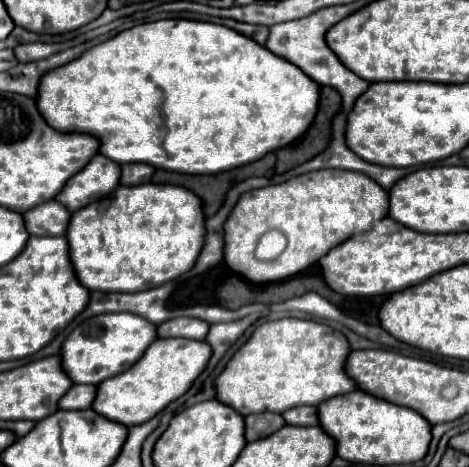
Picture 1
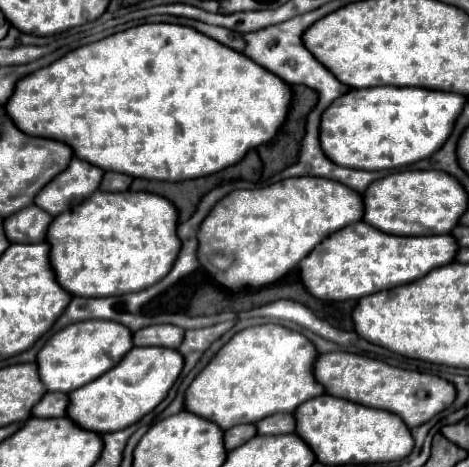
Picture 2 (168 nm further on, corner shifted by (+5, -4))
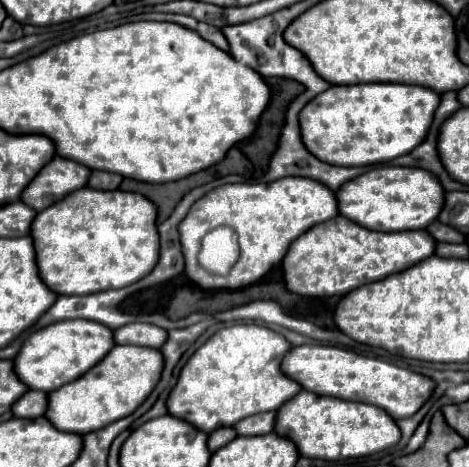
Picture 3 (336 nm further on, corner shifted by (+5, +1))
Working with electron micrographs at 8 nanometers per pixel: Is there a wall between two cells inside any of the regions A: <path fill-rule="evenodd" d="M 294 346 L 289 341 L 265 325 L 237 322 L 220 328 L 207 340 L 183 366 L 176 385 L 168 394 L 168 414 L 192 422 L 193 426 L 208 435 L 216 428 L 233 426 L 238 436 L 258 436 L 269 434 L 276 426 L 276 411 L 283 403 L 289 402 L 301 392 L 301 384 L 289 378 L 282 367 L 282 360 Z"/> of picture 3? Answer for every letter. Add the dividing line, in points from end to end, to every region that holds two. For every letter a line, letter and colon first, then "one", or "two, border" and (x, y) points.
A: two, border (275, 411), (269, 410), (249, 415), (233, 426)

